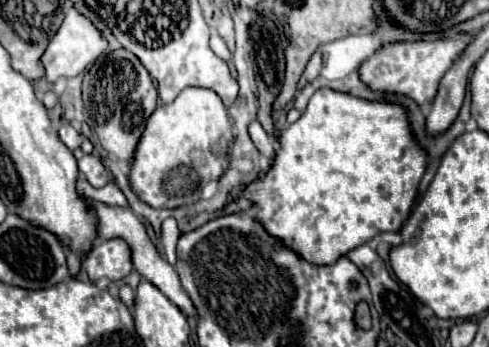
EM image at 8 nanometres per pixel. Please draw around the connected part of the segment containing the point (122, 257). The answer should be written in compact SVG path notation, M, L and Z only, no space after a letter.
M122 239L96 241L84 255L82 269L90 281L98 281L100 277L108 277L110 281L124 279L132 271L130 247Z

